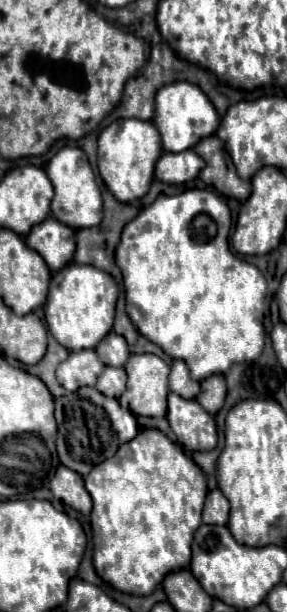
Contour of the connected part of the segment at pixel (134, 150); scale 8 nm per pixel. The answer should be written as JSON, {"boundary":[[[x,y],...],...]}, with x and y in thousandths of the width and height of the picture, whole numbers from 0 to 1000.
{"boundary":[[[408,194],[345,221],[338,276],[401,325],[422,332],[456,332],[519,312],[519,302],[533,296],[533,270],[561,250],[561,227],[547,208],[526,198]]]}

